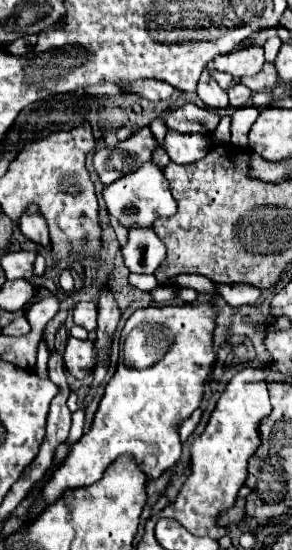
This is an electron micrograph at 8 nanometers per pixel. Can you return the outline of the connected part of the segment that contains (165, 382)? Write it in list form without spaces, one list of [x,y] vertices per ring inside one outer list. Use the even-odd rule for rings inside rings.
[[[198,292],[196,302],[186,306],[140,308],[128,318],[122,332],[134,330],[140,322],[160,322],[170,328],[176,340],[174,346],[170,346],[158,364],[146,370],[134,370],[126,366],[116,370],[116,374],[106,384],[106,392],[100,400],[100,408],[90,432],[74,444],[64,464],[46,482],[42,496],[30,510],[30,518],[58,500],[64,490],[74,490],[98,482],[104,476],[106,468],[126,452],[134,456],[136,464],[142,468],[142,472],[148,474],[148,478],[158,478],[166,468],[178,462],[182,454],[178,426],[196,408],[200,408],[206,378],[212,370],[212,364],[216,362],[216,354],[212,350],[216,328],[214,298],[210,294]]]

